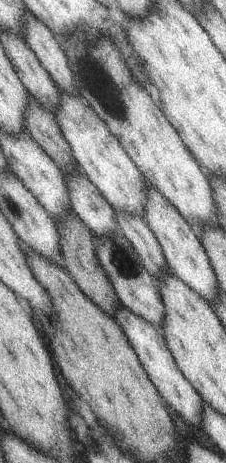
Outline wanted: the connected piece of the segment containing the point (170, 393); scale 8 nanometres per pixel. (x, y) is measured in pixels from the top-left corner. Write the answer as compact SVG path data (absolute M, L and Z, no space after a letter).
M122 305L120 309L115 312L114 320L116 320L120 328L124 331L128 342L138 355L139 361L142 363L146 374L156 387L158 394L163 398L162 400L164 400L168 406L171 406L174 412L176 412L184 422L192 424L192 426L199 426L200 429L202 429L201 416L203 415L203 400L196 390L194 390L191 382L188 382L188 379L184 378L184 375L176 366L175 360L167 347L160 328L155 328L149 322L138 317L137 314L134 314Z

